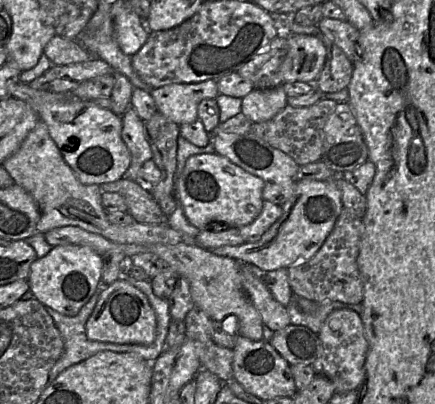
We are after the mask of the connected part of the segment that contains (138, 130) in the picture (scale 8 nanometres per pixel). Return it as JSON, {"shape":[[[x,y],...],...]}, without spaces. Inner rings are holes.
{"shape":[[[132,106],[123,113],[122,121],[122,139],[131,156],[131,163],[124,178],[139,183],[141,167],[146,161],[153,159],[153,153],[145,138],[143,120]]]}

